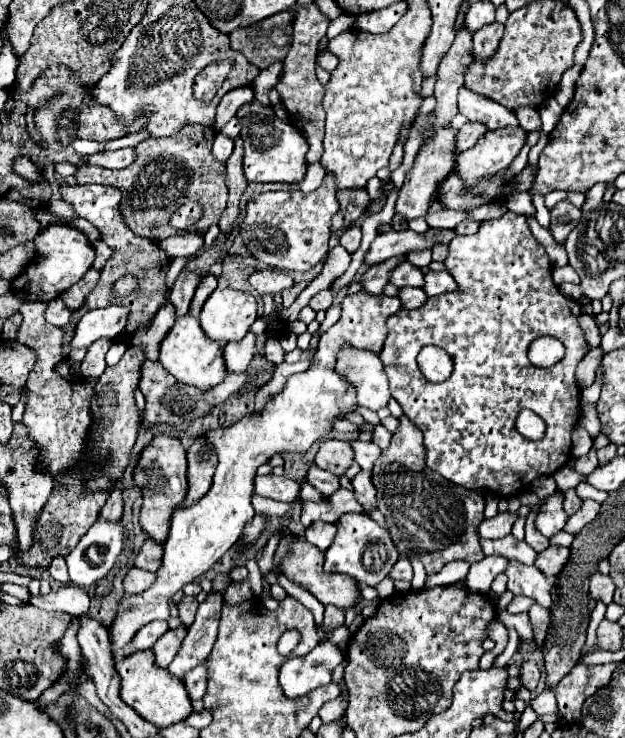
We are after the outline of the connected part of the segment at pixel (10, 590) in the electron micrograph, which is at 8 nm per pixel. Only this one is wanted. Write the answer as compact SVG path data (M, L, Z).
M3 583L1 585L1 590L6 592L7 594L16 597L25 603L29 602L30 593L28 589L23 589L27 587L21 587L12 583Z

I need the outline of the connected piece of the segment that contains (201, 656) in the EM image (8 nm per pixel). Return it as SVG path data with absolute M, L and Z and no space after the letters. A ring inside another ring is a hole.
M212 590L206 600L198 606L196 620L188 628L188 634L182 642L182 648L174 662L168 666L168 670L174 676L184 678L186 672L190 672L196 664L206 660L210 656L216 634L218 634L218 620L222 612L222 600L224 600L224 590Z

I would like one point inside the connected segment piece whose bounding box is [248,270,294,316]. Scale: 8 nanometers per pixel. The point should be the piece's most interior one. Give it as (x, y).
(268, 282)

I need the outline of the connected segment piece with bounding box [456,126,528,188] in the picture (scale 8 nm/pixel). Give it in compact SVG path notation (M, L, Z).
M498 128L498 132L486 132L474 148L464 150L456 158L456 174L468 188L476 186L484 178L492 178L496 172L506 170L526 144L528 132L520 128Z

